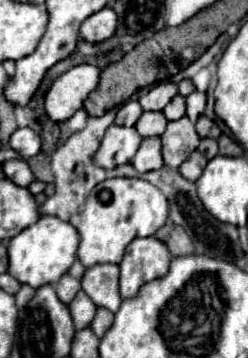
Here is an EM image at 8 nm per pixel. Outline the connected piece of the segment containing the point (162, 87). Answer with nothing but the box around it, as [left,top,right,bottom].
[139,83,177,111]

